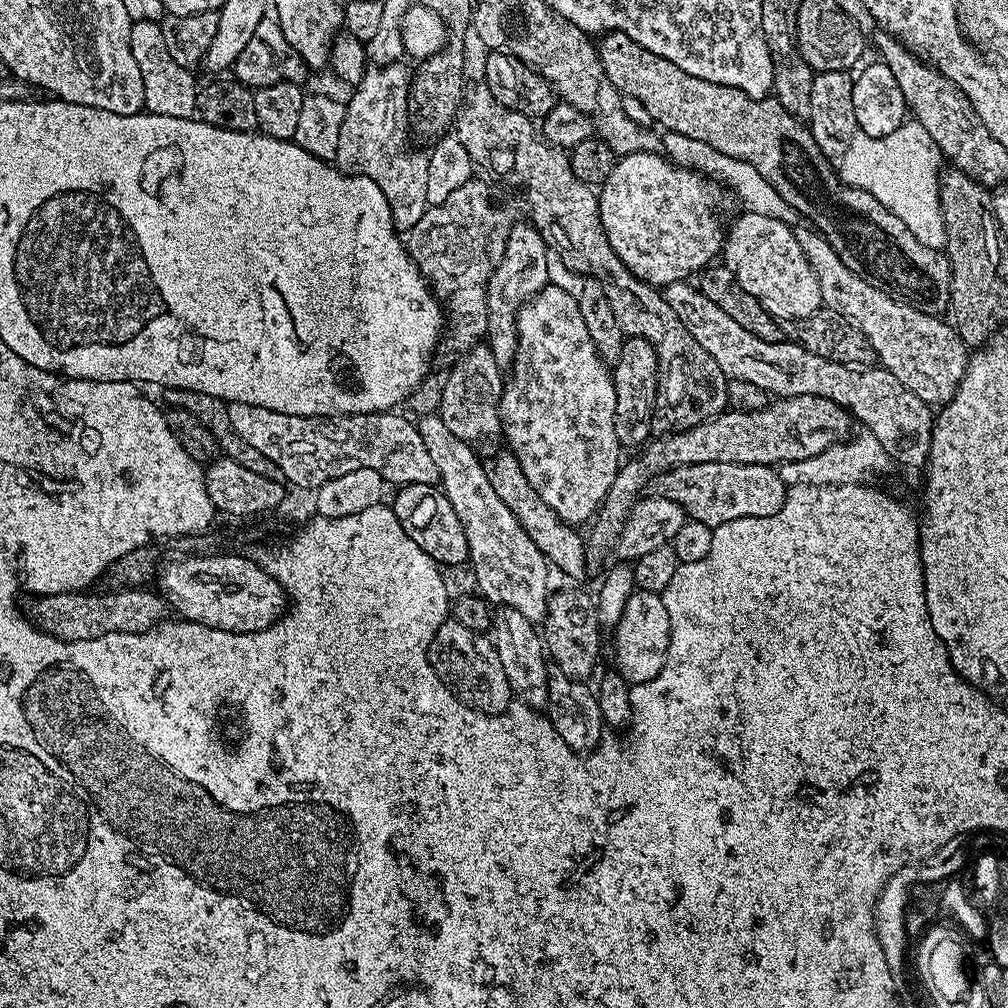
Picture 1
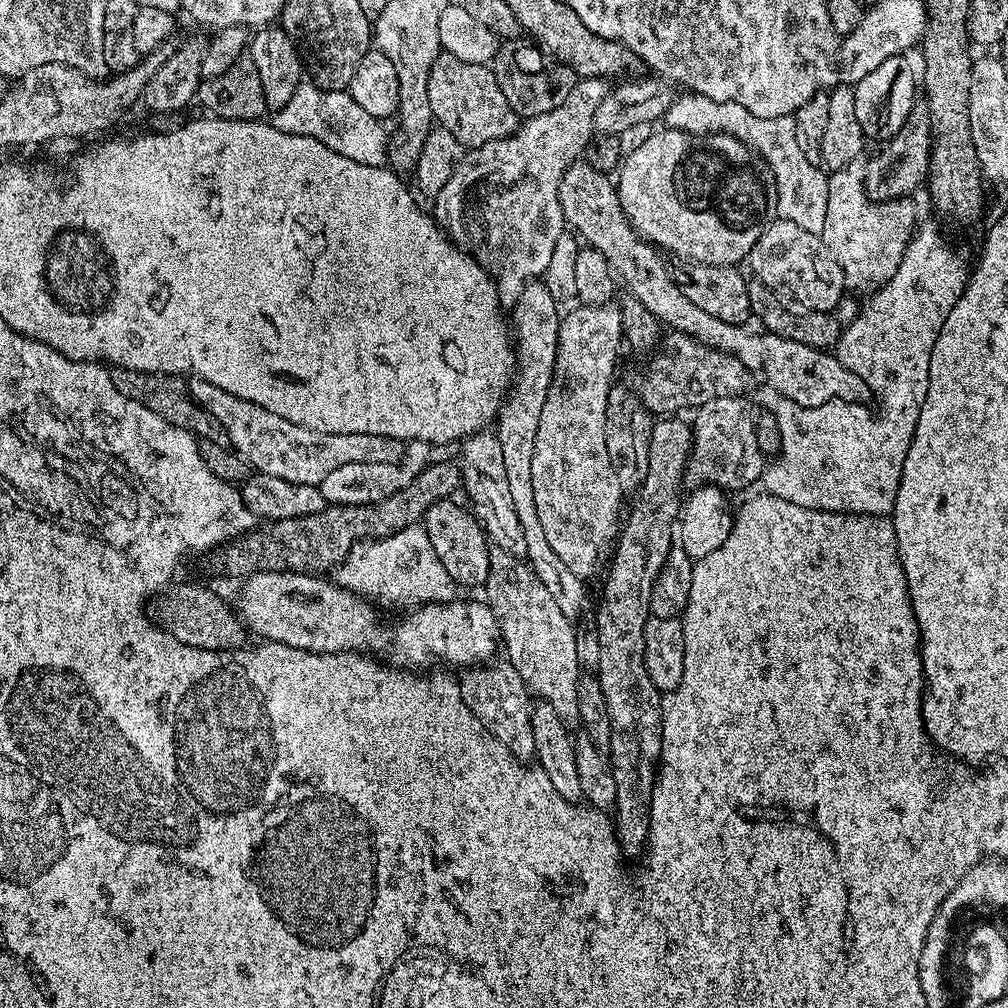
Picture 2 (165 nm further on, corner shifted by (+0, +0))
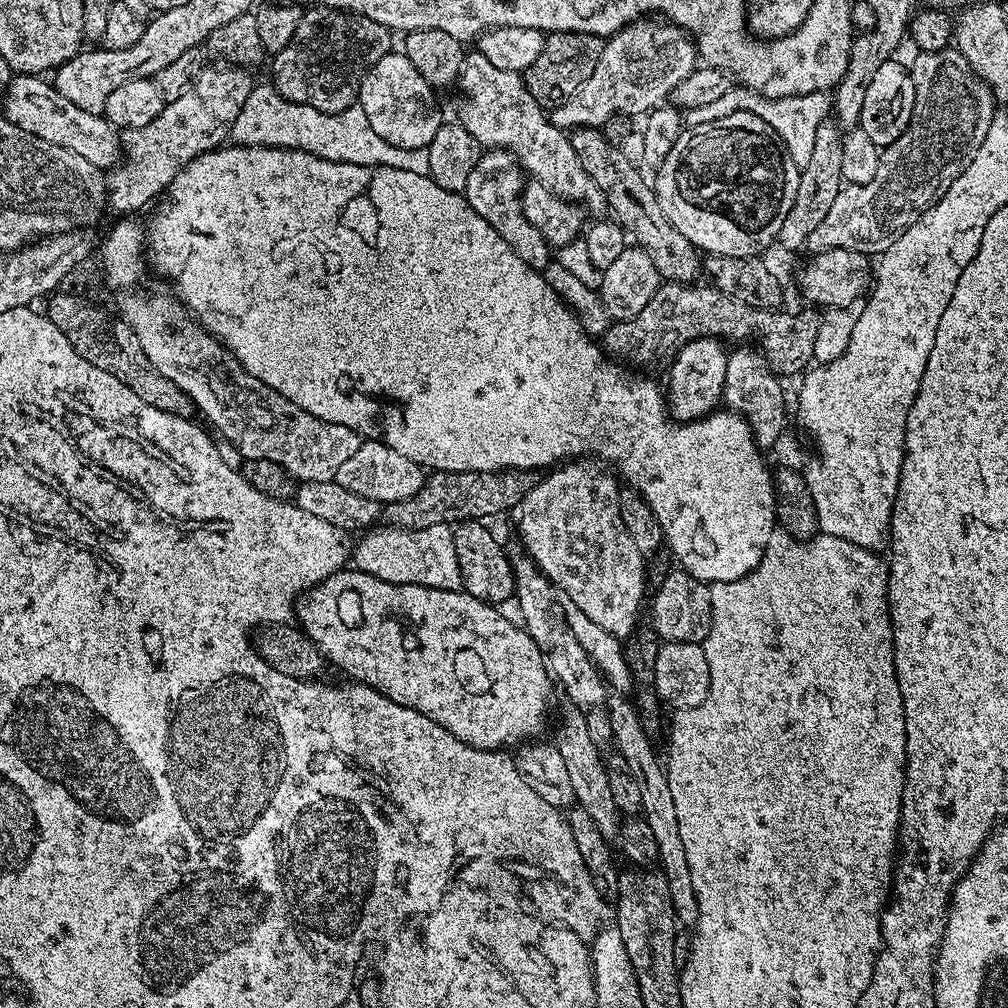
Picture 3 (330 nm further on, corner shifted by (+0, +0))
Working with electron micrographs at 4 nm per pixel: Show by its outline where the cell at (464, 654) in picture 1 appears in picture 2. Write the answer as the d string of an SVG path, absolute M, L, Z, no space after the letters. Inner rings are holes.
M488 662L483 666L473 666L459 673L460 696L466 706L512 752L512 757L521 762L528 762L535 757L534 730L530 726L530 714L533 701L530 699L528 687L522 682L518 670L507 662Z

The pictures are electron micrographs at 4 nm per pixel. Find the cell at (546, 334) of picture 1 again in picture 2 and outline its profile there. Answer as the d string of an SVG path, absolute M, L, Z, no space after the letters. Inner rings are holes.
M615 303L586 304L576 306L573 312L563 313L556 347L556 375L552 377L546 406L542 406L538 438L534 442L534 462L530 462L530 474L534 477L534 505L538 508L538 519L542 522L547 541L562 558L563 565L581 578L589 578L600 567L600 571L605 567L606 549L613 543L622 516L622 491L606 450L606 406L607 395L614 385L612 375L616 372L616 355L623 340L622 314Z

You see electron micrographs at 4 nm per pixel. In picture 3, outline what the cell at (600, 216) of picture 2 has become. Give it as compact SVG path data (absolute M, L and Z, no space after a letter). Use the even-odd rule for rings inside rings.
M478 50L467 53L458 75L462 96L459 123L486 150L509 152L521 169L556 197L581 202L592 190L592 179L582 170L574 153L571 137L552 124L547 113L525 90L523 77L512 71L500 70L487 62Z

